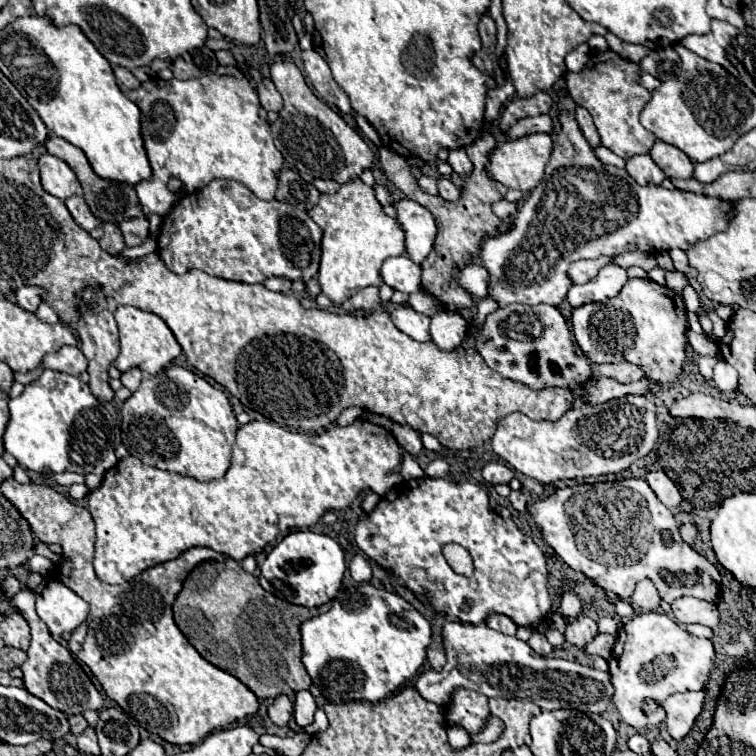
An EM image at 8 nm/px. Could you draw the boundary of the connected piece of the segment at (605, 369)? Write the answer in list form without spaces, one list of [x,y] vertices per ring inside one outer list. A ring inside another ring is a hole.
[[[617,362],[617,364],[601,364],[597,366],[597,372],[601,376],[613,378],[621,384],[629,384],[635,380],[641,380],[645,376],[645,372],[641,372],[641,368],[637,368],[637,364],[629,364],[629,362]]]

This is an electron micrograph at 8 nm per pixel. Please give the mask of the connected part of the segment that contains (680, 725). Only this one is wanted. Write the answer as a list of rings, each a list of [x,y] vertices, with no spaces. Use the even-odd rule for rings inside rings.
[[[683,692],[683,694],[673,694],[669,696],[669,700],[665,700],[663,708],[667,712],[665,718],[667,732],[675,740],[683,740],[687,736],[695,718],[703,708],[703,698],[705,692]]]

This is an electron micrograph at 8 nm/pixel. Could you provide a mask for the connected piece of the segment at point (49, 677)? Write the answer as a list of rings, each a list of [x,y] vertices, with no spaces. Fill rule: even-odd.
[[[21,590],[21,592],[15,594],[13,602],[15,602],[17,610],[21,612],[21,616],[27,620],[27,624],[31,628],[31,646],[27,650],[27,660],[21,664],[25,688],[33,696],[47,702],[51,708],[61,710],[65,714],[81,714],[85,710],[101,710],[103,708],[103,698],[101,698],[99,690],[93,686],[89,676],[77,664],[73,654],[67,648],[63,648],[49,634],[47,626],[37,616],[37,612],[35,612],[35,594],[31,590]]]

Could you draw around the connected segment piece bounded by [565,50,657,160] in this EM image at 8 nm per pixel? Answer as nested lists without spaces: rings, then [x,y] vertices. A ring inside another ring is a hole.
[[[607,50],[593,56],[593,60],[581,72],[569,72],[565,78],[569,94],[593,116],[593,122],[601,136],[601,144],[625,160],[637,154],[647,154],[657,140],[639,122],[643,106],[651,100],[651,92],[639,82],[639,76],[639,64],[619,56],[613,50]]]

